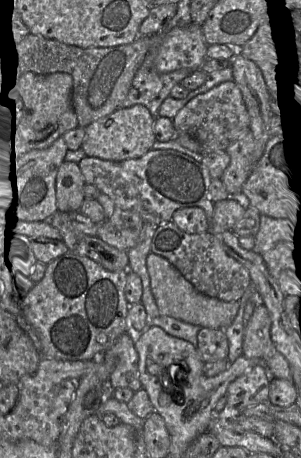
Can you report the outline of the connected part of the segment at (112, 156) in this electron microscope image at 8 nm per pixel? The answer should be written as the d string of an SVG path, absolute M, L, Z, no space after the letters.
M142 104L118 108L85 127L86 135L81 147L86 156L104 160L123 161L139 158L151 150L157 141L154 122L155 117Z

